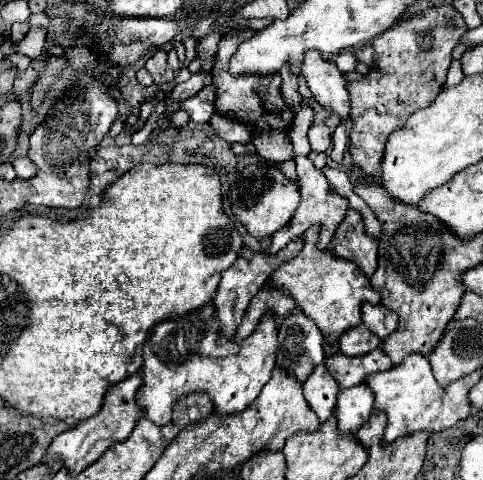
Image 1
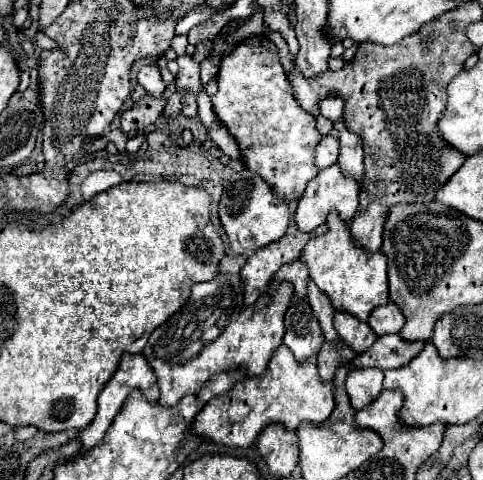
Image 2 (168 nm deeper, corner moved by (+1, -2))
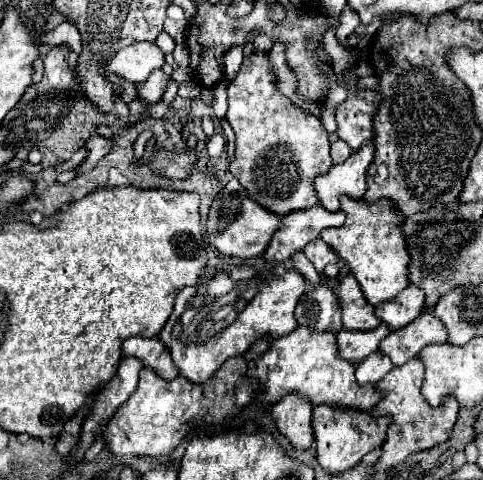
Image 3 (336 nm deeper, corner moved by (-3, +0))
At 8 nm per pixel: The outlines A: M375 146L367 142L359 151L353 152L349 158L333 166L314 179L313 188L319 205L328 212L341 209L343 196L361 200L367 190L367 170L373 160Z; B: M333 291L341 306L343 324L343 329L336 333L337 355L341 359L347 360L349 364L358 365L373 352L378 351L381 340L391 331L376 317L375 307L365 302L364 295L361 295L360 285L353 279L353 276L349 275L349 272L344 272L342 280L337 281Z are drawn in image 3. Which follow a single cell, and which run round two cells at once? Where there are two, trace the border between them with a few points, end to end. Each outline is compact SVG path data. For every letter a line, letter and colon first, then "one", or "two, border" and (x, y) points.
A: one
B: two, border (381, 323), (368, 331), (343, 329)

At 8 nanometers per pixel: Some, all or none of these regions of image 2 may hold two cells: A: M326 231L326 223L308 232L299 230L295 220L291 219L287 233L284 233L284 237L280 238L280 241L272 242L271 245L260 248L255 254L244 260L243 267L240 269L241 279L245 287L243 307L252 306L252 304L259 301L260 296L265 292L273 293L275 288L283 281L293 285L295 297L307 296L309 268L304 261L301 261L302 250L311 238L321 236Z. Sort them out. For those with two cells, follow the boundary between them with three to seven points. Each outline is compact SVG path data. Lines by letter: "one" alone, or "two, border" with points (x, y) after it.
A: two, border (300, 257), (298, 256), (292, 261), (285, 263), (273, 275), (268, 283), (268, 291)

